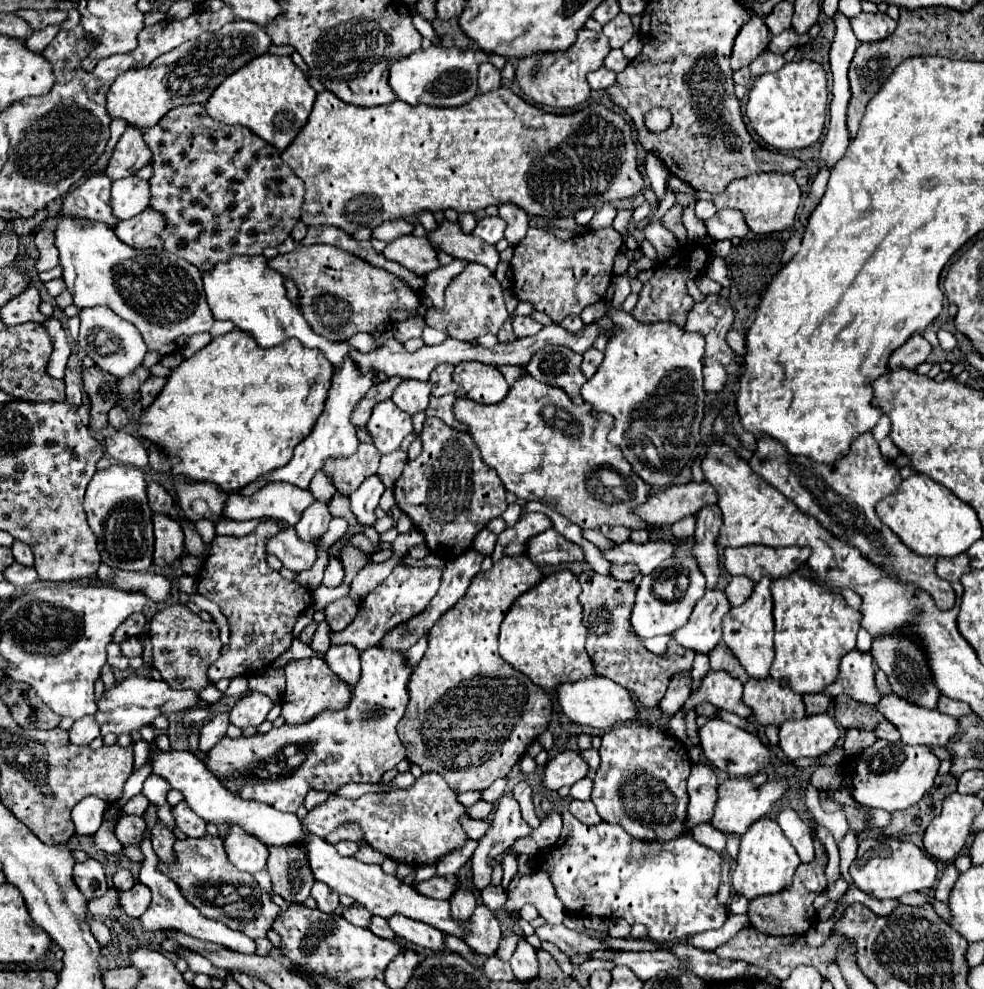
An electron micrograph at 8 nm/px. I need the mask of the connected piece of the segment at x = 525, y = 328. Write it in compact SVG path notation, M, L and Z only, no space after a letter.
M530 316L514 318L512 326L514 326L514 336L532 336L532 334L538 334L542 330L542 324L534 322Z

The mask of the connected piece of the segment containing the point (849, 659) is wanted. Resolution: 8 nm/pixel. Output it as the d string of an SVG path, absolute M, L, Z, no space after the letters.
M858 650L848 652L840 662L838 678L826 686L824 694L836 698L846 694L858 702L874 706L880 700L880 692L874 686L874 662L872 654L862 654Z

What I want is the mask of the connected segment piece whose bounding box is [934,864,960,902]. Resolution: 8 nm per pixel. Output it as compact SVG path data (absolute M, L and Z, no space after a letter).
M948 864L948 866L944 868L944 874L942 874L938 886L936 886L934 896L936 896L938 900L942 900L942 902L948 902L950 890L952 890L952 886L954 886L954 882L956 882L958 876L960 876L960 872L956 870L956 866L954 866L954 864Z

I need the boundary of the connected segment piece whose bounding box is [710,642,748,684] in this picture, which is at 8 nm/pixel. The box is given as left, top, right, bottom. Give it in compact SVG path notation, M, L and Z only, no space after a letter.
M720 642L710 654L710 670L726 670L728 674L732 674L732 678L738 678L742 684L748 682L748 676L744 674L740 662L736 660L736 656L730 654L724 642Z

